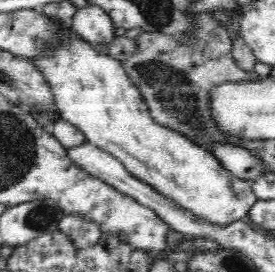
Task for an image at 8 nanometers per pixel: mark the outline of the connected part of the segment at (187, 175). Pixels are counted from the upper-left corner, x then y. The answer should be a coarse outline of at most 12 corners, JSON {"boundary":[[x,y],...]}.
{"boundary":[[69,21],[32,60],[60,119],[199,219],[250,180],[150,115],[122,61]]}

